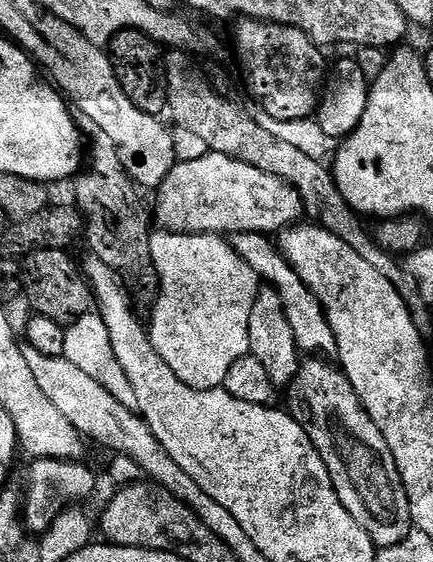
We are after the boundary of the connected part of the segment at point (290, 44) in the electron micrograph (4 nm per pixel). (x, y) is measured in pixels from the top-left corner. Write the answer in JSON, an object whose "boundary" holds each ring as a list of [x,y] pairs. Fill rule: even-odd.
{"boundary":[[[241,18],[240,23],[236,27],[236,53],[234,55],[240,58],[240,63],[244,66],[244,79],[248,82],[248,91],[257,99],[258,107],[265,110],[271,117],[276,117],[279,121],[294,122],[299,119],[312,119],[317,114],[317,106],[322,98],[322,88],[326,83],[326,65],[324,69],[324,55],[325,52],[318,46],[318,44],[310,38],[306,33],[302,33],[302,29],[297,27],[287,27],[282,23],[263,23],[260,19],[246,19]]]}

